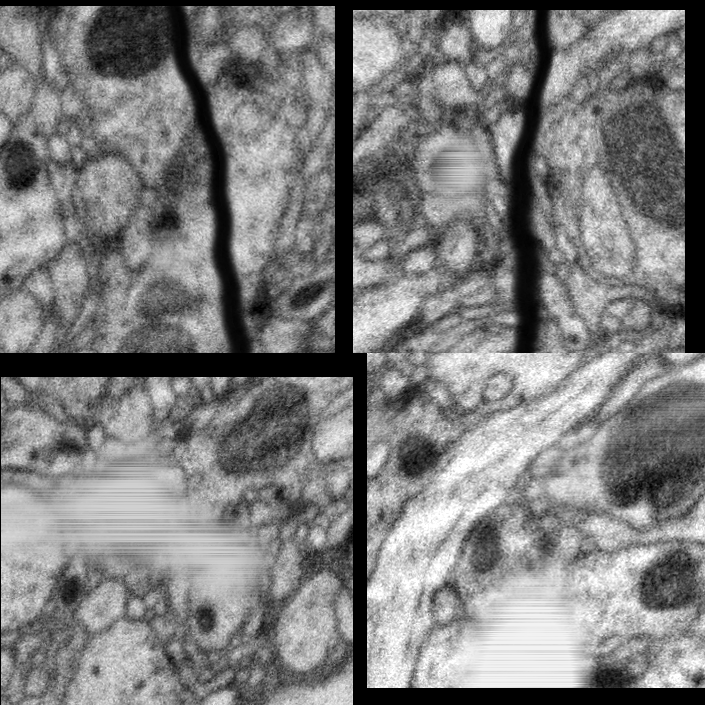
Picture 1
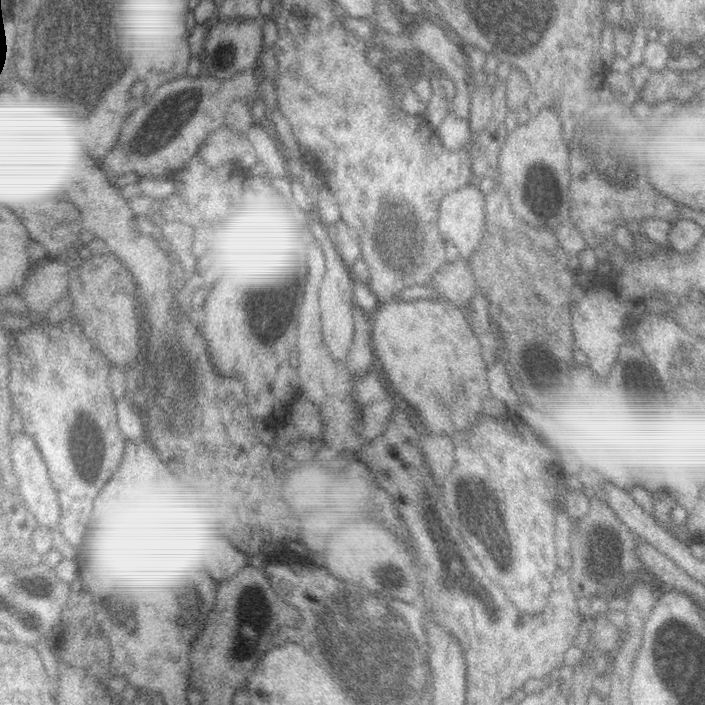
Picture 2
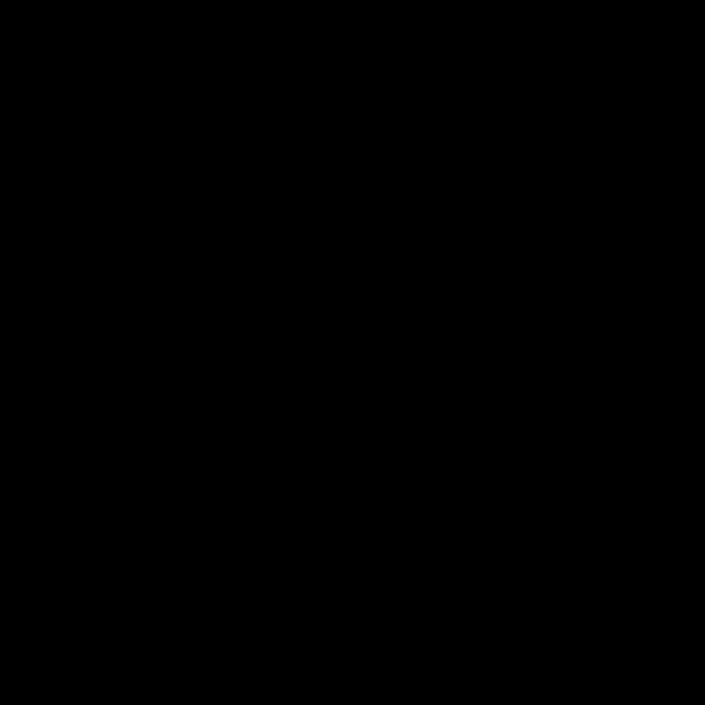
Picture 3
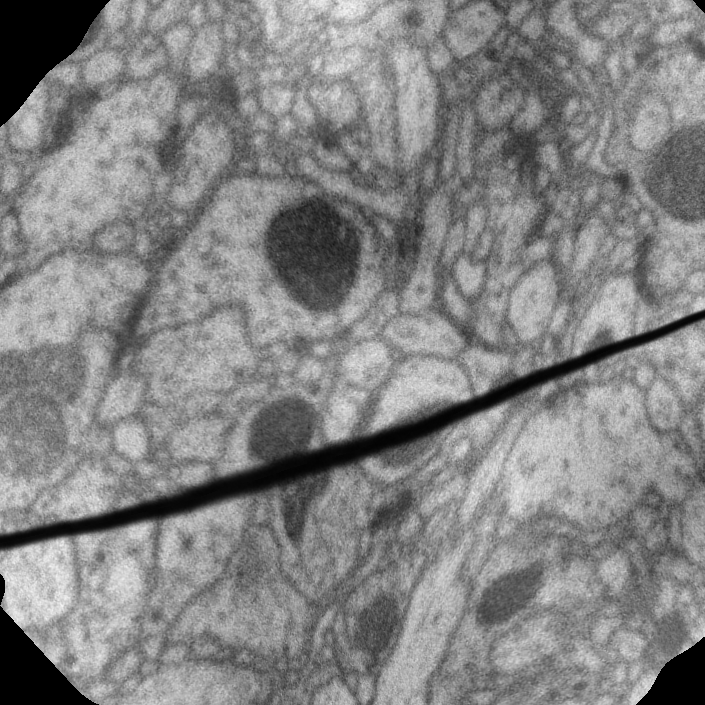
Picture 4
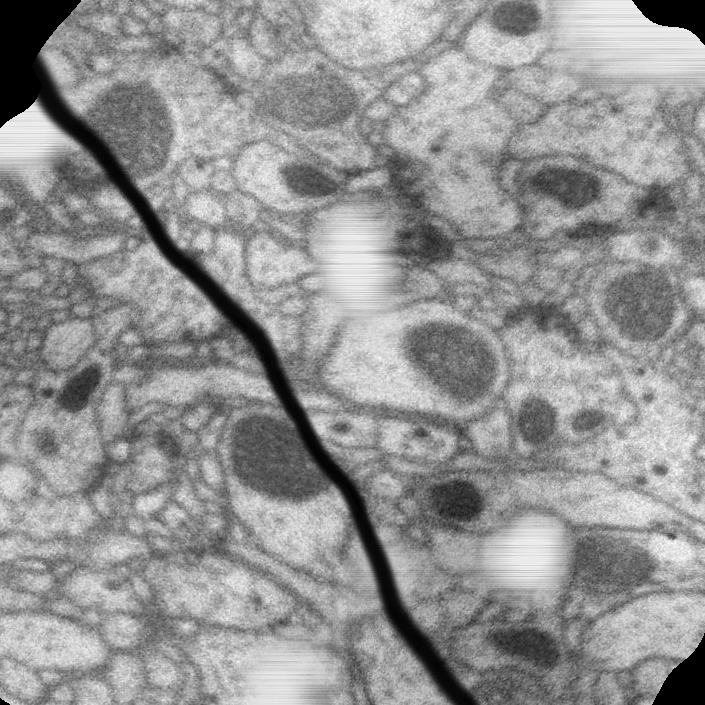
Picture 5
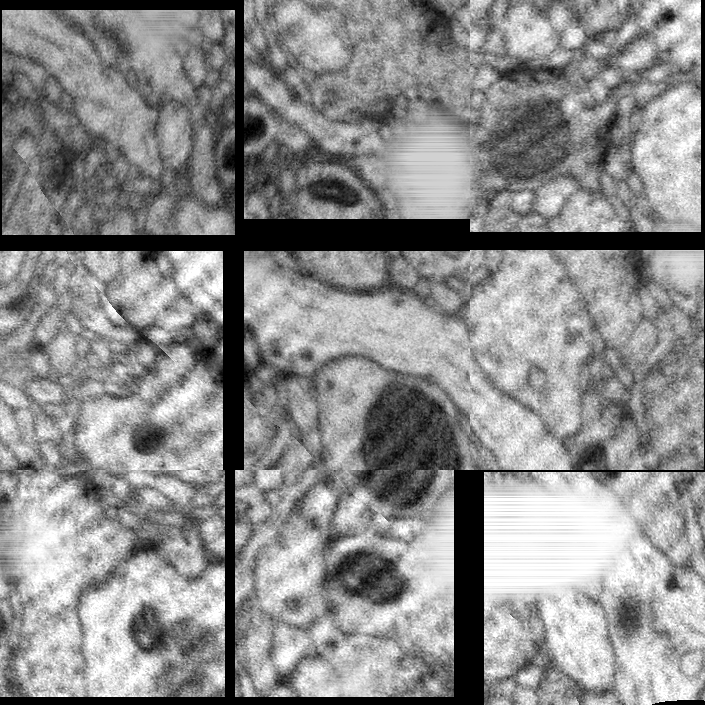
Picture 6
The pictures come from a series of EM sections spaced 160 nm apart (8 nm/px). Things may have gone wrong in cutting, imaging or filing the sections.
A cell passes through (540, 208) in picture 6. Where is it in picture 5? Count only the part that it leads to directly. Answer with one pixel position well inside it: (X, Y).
(404, 90)

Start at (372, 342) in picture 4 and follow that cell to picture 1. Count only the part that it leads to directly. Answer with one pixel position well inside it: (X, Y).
(12, 90)

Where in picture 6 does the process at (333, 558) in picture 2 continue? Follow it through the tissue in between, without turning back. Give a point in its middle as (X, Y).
(319, 688)

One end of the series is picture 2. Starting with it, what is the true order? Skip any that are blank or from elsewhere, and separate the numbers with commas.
2, 5, 4, 1, 6

